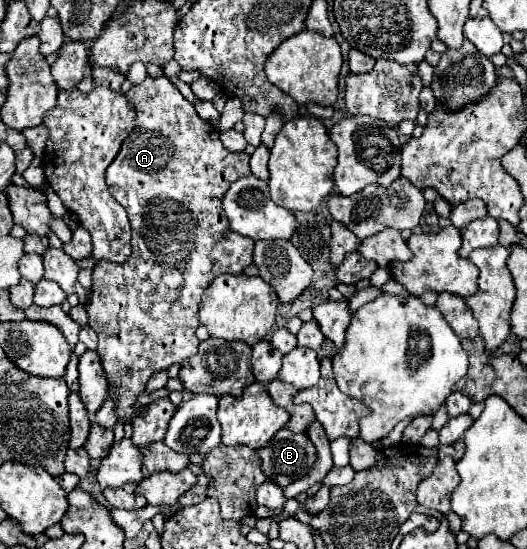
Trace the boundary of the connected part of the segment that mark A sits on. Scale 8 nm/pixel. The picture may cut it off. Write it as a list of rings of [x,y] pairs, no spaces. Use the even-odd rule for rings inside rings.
[[[147,77],[143,83],[133,85],[133,89],[131,89],[131,103],[135,107],[135,129],[129,133],[129,137],[121,145],[115,161],[109,165],[109,169],[107,169],[107,185],[111,189],[111,195],[125,207],[125,211],[129,215],[131,229],[133,229],[133,239],[131,239],[133,253],[131,253],[131,257],[123,265],[117,265],[117,263],[97,263],[95,265],[95,271],[93,271],[93,291],[91,291],[89,303],[85,305],[87,315],[89,315],[89,327],[99,337],[97,353],[101,355],[101,363],[103,363],[103,369],[107,371],[109,385],[115,387],[117,413],[119,413],[119,419],[123,419],[123,421],[131,421],[133,417],[137,417],[139,411],[135,411],[135,399],[137,399],[139,393],[145,391],[145,385],[147,385],[147,381],[149,381],[149,377],[153,373],[163,371],[163,369],[167,369],[173,363],[183,363],[185,359],[189,359],[189,357],[193,357],[197,353],[199,339],[195,337],[195,329],[199,325],[197,311],[199,311],[199,305],[201,305],[203,291],[221,273],[243,273],[243,269],[253,263],[253,247],[255,247],[255,243],[251,239],[245,239],[241,235],[233,235],[229,231],[229,223],[225,223],[225,211],[221,207],[221,199],[223,199],[225,191],[229,189],[229,185],[233,181],[245,177],[245,175],[251,175],[251,171],[249,171],[249,155],[247,153],[231,153],[231,151],[227,151],[223,147],[221,139],[219,139],[219,133],[209,133],[211,125],[197,115],[195,107],[179,93],[179,89],[167,77],[157,77],[157,79]]]

